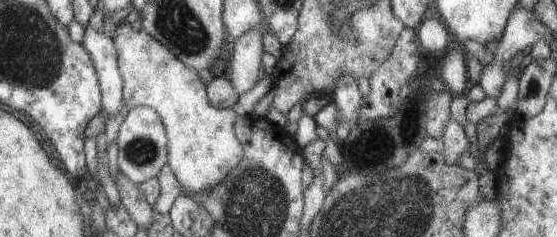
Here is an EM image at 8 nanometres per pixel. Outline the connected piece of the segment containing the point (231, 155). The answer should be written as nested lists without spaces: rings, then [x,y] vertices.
[[[122,20],[117,25],[116,37],[113,39],[115,48],[117,51],[118,63],[120,71],[123,77],[123,105],[128,106],[130,109],[136,106],[148,106],[151,107],[161,117],[162,123],[167,131],[167,163],[172,169],[174,175],[177,177],[180,185],[188,194],[199,194],[202,192],[210,191],[213,187],[219,186],[227,177],[228,173],[232,171],[245,157],[243,151],[243,145],[241,141],[235,136],[235,112],[232,108],[217,108],[209,102],[207,96],[207,85],[202,82],[202,79],[198,76],[198,72],[191,67],[188,67],[185,63],[182,63],[178,57],[176,57],[167,47],[164,47],[159,41],[156,41],[148,32],[144,29],[141,31],[134,31],[130,24]]]

